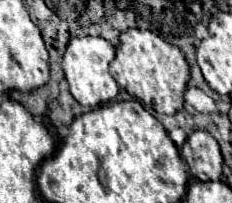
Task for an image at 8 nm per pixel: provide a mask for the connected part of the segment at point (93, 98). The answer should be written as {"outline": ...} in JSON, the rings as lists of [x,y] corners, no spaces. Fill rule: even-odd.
{"outline":[[[84,36],[84,38],[72,38],[70,40],[70,44],[64,52],[64,58],[62,58],[62,70],[64,70],[66,80],[70,84],[70,92],[78,104],[94,108],[98,104],[104,104],[104,102],[110,102],[116,98],[118,84],[108,72],[108,66],[114,60],[114,50],[116,48],[100,36],[98,38]]]}

